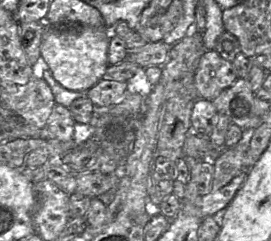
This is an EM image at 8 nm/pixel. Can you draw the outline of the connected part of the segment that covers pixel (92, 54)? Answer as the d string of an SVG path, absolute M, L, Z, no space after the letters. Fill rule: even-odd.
M73 25L47 26L41 42L41 56L53 77L66 89L86 92L96 85L109 65L109 28Z

